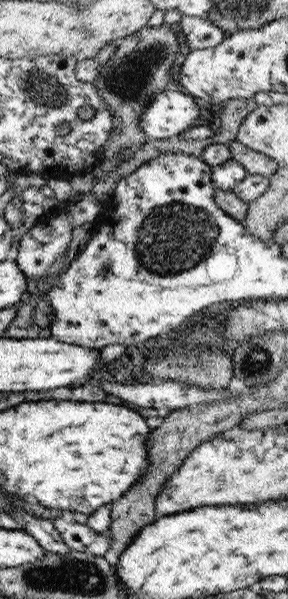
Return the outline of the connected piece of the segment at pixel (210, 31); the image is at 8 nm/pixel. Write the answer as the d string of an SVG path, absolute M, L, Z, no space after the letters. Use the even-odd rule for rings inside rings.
M183 16L177 26L180 34L186 36L186 44L191 51L218 46L226 37L222 29L206 19Z

